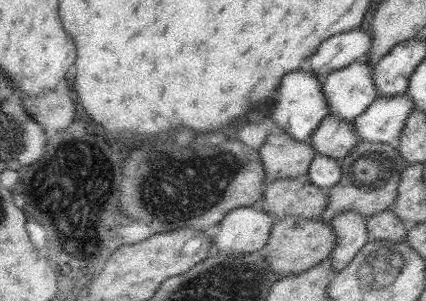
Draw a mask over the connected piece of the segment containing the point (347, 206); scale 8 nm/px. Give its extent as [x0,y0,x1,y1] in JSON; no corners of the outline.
[323,140,406,221]

